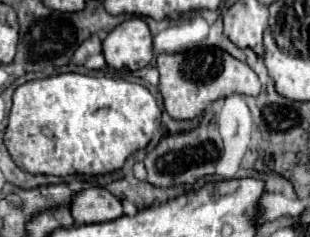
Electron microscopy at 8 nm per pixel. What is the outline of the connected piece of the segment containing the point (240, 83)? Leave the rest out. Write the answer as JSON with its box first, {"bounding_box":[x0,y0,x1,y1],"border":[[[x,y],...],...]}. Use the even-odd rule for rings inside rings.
{"bounding_box":[158,47,260,119],"border":[[[218,47],[194,49],[174,55],[158,55],[160,83],[158,89],[164,97],[164,107],[172,119],[194,119],[198,117],[212,101],[228,97],[232,93],[252,95],[260,93],[258,75],[242,61],[234,59]]]}

